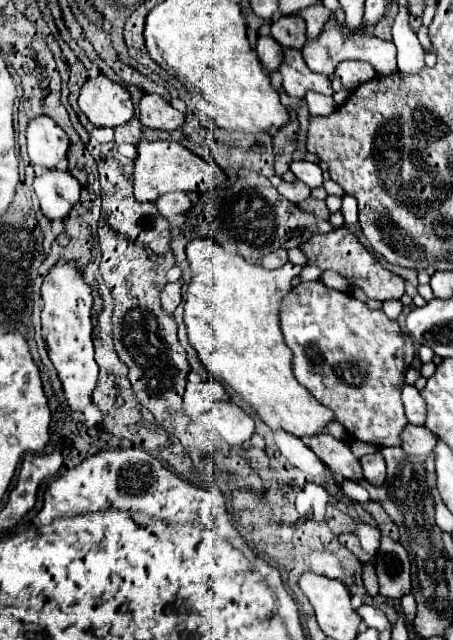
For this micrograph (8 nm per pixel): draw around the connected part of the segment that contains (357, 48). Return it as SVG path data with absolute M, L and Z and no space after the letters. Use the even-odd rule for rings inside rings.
M332 16L326 22L326 28L322 30L322 34L314 40L308 40L302 48L304 60L308 64L308 68L312 72L326 72L326 74L334 74L336 66L344 60L364 60L370 62L378 74L394 74L396 72L396 46L392 42L380 40L376 36L342 36L340 32L340 24L336 22L336 18Z

